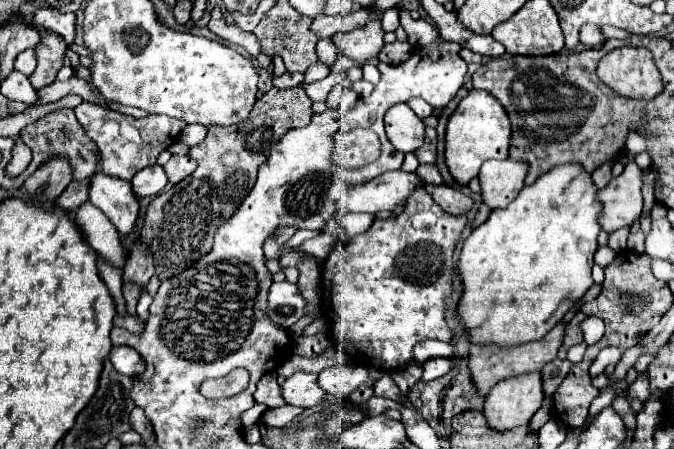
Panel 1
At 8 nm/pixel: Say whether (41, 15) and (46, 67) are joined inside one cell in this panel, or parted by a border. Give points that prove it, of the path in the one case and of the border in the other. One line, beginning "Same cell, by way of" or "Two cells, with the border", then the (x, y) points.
Two cells, with the border (34, 27), (41, 27), (44, 29), (54, 30), (55, 32), (58, 32), (64, 38), (64, 41), (66, 41), (66, 45), (68, 45), (69, 48)

